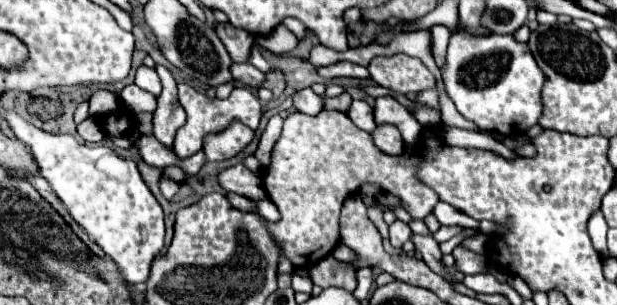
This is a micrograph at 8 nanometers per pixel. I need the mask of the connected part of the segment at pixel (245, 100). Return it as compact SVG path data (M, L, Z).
M181 82L181 84L179 84L179 102L181 102L183 110L187 112L187 122L185 122L185 126L181 126L181 128L177 130L175 142L173 142L173 152L177 154L179 160L185 160L185 158L193 156L195 152L199 152L199 150L203 148L205 136L207 136L207 134L217 134L217 132L225 130L225 128L231 124L231 120L233 120L233 122L235 122L235 120L237 120L237 122L243 122L245 126L249 126L249 128L253 128L253 130L257 130L259 120L261 120L261 102L259 102L259 98L257 98L253 92L249 92L247 88L233 88L231 96L225 98L225 100L217 100L217 98L215 98L215 100L209 100L209 98L205 96L205 92L199 92L199 90L195 90L193 86Z

